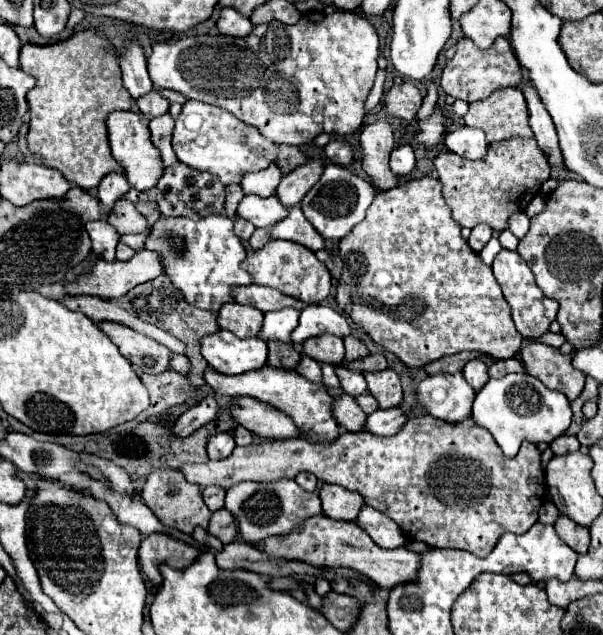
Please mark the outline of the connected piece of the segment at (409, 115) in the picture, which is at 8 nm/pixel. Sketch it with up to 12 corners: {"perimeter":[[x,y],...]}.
{"perimeter":[[412,81],[394,85],[384,103],[390,115],[412,121],[422,93]]}

